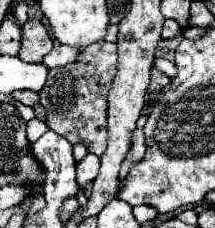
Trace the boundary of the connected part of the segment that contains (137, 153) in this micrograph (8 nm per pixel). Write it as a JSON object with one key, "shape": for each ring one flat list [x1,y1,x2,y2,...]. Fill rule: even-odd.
{"shape":[[136,129,135,131,137,132,133,132,132,148,130,148,130,152,128,152,128,156,124,158,124,164,122,164,122,168,120,168,120,180,126,178,126,174,128,174,128,170,132,168,134,162,142,160,144,150,146,150,146,144,144,144,144,132,140,132,143,131,143,129]]}

